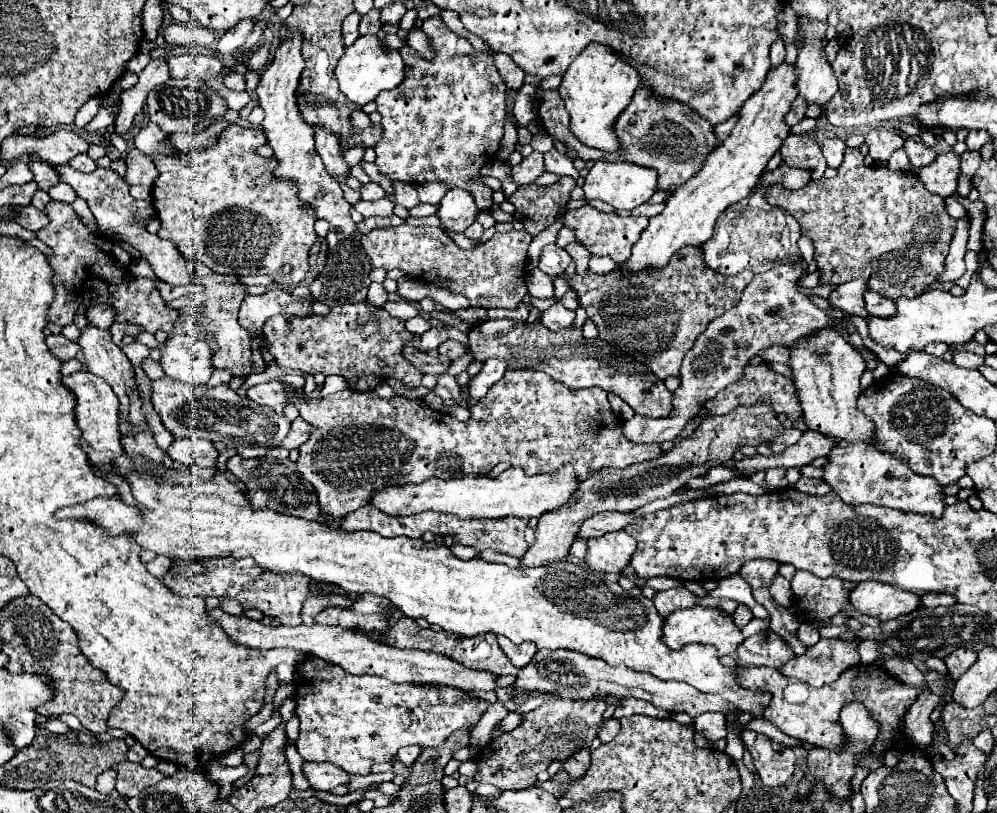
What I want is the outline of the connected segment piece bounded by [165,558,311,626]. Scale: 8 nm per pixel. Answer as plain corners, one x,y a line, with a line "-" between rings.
207,558
203,560
203,566
207,568
205,578
185,578
185,576
173,576
165,574
165,586
169,586
175,594
183,596
231,596
235,598
245,610
257,608
267,616
277,616
287,626
301,626
301,606
305,598
309,596
309,584
311,578
303,578
303,574
271,574
269,570
263,570
261,566
255,566
251,558
235,560
235,558

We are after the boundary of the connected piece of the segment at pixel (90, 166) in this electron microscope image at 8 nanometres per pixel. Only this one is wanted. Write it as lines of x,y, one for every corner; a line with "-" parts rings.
77,154
75,158
71,158
71,162
67,162
73,170
79,170
79,172
85,172
85,174
89,174
91,170
95,170
97,168
97,164
95,164
95,160
91,160
87,154

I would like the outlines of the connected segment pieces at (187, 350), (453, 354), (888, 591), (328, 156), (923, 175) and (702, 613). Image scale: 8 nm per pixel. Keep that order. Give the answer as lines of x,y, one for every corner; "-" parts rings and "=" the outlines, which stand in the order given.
175,334
165,344
161,368
169,378
189,384
205,384
211,378
215,368
207,344
185,334
=
447,340
437,350
439,350
439,354
447,356
449,360
455,360
455,358
459,358
459,356
465,354
465,346
461,342
457,342
457,340
=
875,580
859,582
849,594
849,602
861,614
879,620
891,620
897,618
899,614
909,614
921,606
917,594
895,590
893,586
=
311,126
313,130
313,136
315,136
315,146
317,146
317,154
323,158
323,164
325,164
325,170
329,174
345,174
349,176
347,178
347,186
353,188
353,190
359,190
361,188
361,182
355,180
351,174
349,174
349,166
341,160
341,148
339,148
339,138
333,136
329,130
321,128
321,126
=
941,152
929,166
915,170
919,180
941,198
949,198
957,190
957,174
959,174
959,154
=
695,606
695,608
685,608
685,610
675,610
663,626
663,640
671,650
679,650
681,646
689,644
689,642
699,642
699,644
711,644
719,650
719,654
731,654
731,650
735,650
735,646
739,646
739,642
745,640
743,632
739,626
735,626
731,614
719,610
719,608
703,608
703,606

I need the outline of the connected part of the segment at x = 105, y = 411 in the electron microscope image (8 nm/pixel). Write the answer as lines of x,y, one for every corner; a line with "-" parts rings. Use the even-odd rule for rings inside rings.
81,370
81,372
75,372
71,376
65,376
63,384
75,392
75,398
77,398
75,418
77,418
79,428
83,430
81,440
83,440
83,448
89,454
89,460
97,468
103,470
103,474
105,474
105,478
109,482
119,486
121,500
127,502
129,506
135,506
135,500
133,500
133,494
131,494
131,484
121,474
115,472
115,460
125,454
123,446
119,442
119,400
115,396
115,392
111,390
111,386
107,386
105,380
97,378
95,374
87,372
87,370
-
101,452
105,452
105,454
101,454

